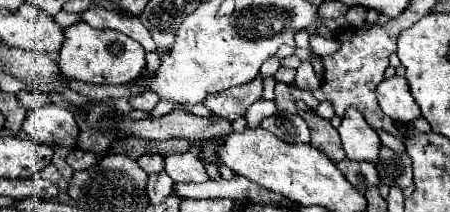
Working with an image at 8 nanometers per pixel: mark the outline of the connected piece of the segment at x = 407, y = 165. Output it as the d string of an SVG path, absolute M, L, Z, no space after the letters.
M381 145L375 167L379 171L381 183L385 183L389 187L397 185L397 187L405 189L405 187L413 185L413 167L411 167L411 157L407 155L407 151L397 153L397 151Z

